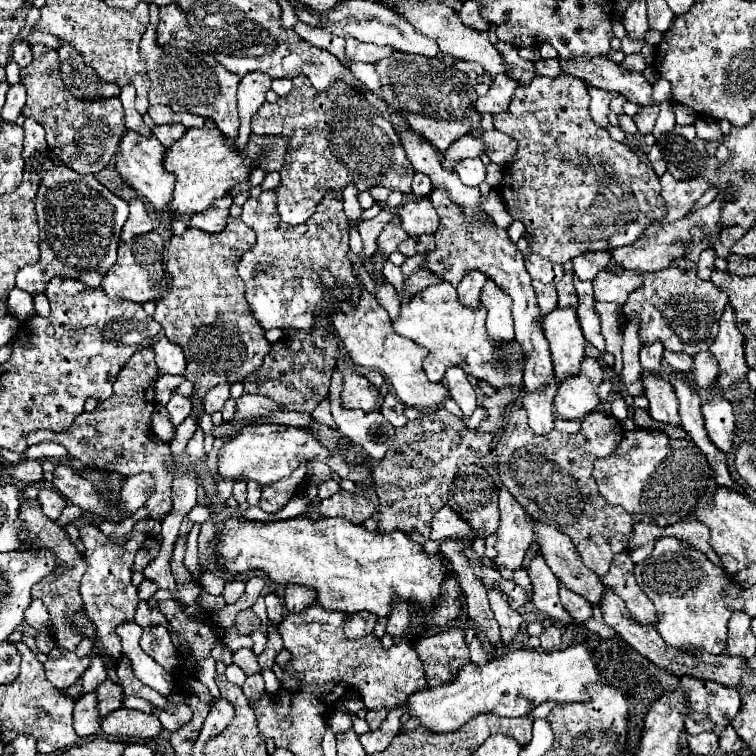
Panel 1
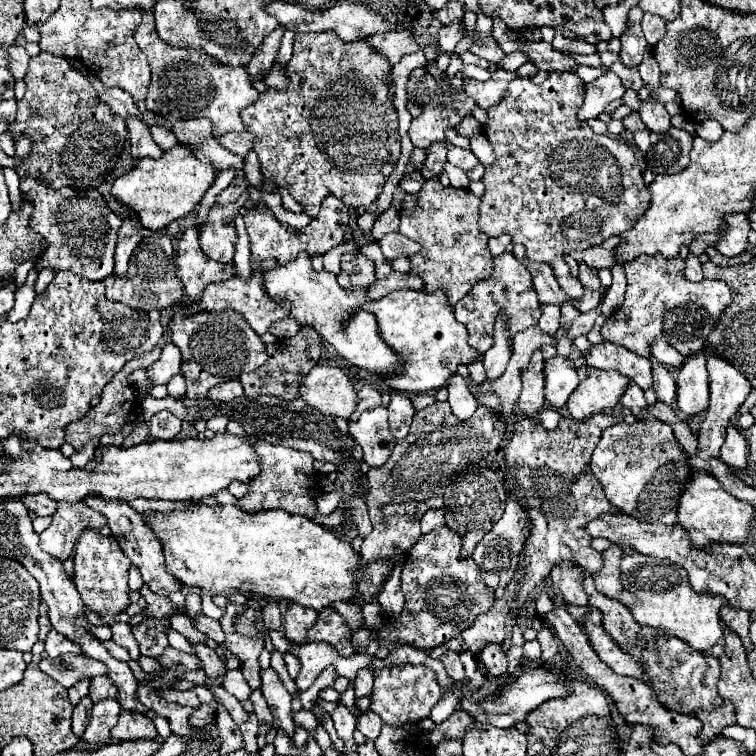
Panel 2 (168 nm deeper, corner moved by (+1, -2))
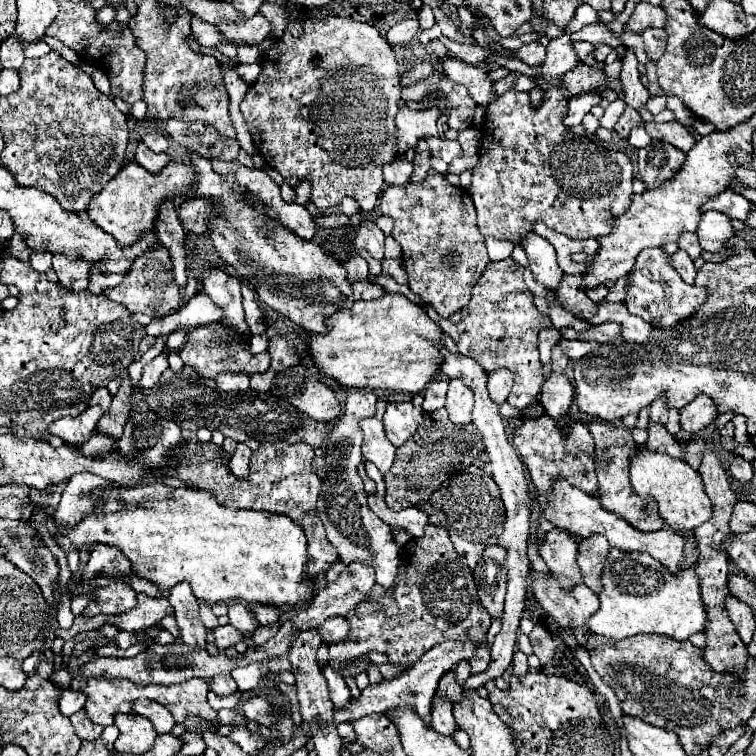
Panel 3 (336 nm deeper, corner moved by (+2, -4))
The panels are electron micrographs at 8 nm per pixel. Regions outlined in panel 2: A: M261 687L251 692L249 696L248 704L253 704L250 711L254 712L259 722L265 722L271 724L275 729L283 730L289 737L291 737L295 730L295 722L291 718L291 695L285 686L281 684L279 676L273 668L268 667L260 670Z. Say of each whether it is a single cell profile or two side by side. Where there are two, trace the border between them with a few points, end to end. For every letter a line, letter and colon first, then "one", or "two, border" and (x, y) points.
A: two, border (260, 688), (263, 699), (271, 712), (272, 725)

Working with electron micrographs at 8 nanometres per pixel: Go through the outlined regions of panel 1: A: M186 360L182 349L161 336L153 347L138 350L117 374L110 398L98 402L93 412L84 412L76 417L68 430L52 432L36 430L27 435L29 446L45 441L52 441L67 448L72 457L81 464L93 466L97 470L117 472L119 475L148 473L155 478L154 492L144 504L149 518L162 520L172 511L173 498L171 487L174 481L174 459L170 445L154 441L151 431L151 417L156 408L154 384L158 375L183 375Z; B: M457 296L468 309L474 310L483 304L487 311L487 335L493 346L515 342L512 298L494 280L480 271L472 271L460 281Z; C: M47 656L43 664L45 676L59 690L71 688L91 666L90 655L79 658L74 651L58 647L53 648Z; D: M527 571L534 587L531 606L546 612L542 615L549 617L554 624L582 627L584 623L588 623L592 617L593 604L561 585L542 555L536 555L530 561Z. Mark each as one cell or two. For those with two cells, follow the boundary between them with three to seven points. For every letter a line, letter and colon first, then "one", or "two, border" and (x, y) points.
A: two, border (153, 347), (154, 361), (157, 375)
B: two, border (489, 279), (483, 286), (479, 297), (482, 303)
C: one
D: two, border (561, 585), (558, 589), (559, 600), (576, 624)

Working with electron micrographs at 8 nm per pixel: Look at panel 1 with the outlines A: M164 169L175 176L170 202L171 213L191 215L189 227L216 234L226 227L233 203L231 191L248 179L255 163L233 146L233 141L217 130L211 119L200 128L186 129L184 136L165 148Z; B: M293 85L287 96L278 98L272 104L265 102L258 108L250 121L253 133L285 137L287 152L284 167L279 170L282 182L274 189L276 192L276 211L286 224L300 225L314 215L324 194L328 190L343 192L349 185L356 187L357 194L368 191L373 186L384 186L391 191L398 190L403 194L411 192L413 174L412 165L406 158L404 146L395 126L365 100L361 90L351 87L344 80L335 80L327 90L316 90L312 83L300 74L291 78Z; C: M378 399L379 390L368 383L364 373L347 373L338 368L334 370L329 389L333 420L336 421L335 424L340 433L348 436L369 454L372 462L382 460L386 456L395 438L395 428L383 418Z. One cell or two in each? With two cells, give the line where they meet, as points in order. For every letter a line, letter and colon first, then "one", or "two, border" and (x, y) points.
A: two, border (230, 193), (228, 192), (218, 197), (205, 210), (191, 215)
B: one
C: two, border (343, 372), (339, 392), (340, 404), (347, 409), (378, 410)

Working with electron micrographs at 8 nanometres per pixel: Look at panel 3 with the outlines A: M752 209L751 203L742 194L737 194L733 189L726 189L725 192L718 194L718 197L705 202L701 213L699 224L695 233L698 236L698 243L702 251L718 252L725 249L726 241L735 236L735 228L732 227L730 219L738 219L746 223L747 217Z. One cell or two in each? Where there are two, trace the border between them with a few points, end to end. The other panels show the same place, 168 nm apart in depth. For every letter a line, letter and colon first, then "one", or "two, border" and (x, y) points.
A: two, border (703, 210), (716, 209), (724, 212), (730, 218)

